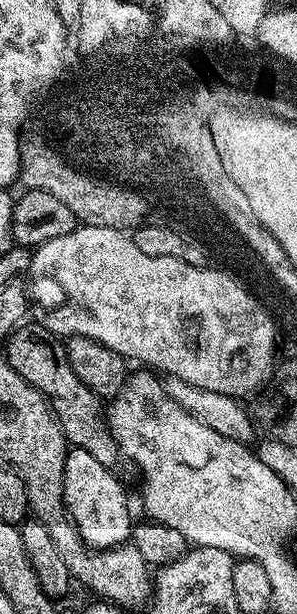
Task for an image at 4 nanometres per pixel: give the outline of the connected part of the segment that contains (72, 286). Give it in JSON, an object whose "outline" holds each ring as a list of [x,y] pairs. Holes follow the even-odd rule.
{"outline":[[[77,225],[76,229],[70,231],[66,236],[58,236],[54,240],[46,240],[40,246],[31,251],[32,263],[28,266],[30,275],[30,298],[44,309],[44,315],[38,318],[39,325],[44,326],[54,336],[75,336],[77,338],[89,338],[98,344],[110,348],[116,354],[121,354],[126,360],[132,358],[144,368],[151,368],[153,371],[161,372],[167,377],[177,377],[192,384],[194,388],[205,389],[206,392],[222,393],[226,392],[226,374],[230,378],[246,380],[248,376],[256,376],[258,372],[258,356],[256,352],[270,352],[272,346],[272,326],[269,326],[268,318],[262,313],[261,308],[256,306],[252,298],[248,298],[243,290],[237,286],[237,282],[232,282],[232,278],[226,277],[227,271],[224,268],[218,270],[208,270],[207,265],[195,266],[186,264],[186,260],[178,260],[174,256],[146,256],[146,252],[138,249],[138,244],[123,230],[114,228],[98,228],[97,226]],[[44,278],[49,278],[56,286],[44,286]]]}

